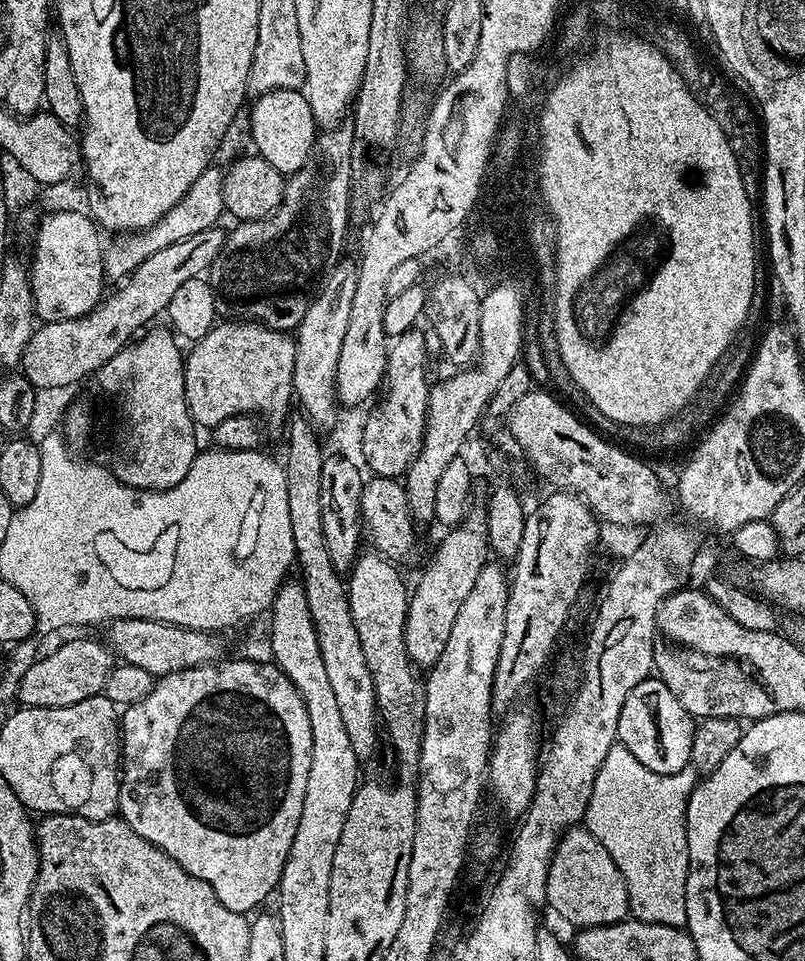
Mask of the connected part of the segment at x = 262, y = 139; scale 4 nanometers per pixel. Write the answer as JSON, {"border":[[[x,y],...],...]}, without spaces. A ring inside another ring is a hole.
{"border":[[[274,90],[255,97],[252,108],[252,144],[255,151],[274,170],[285,174],[296,172],[312,153],[312,143],[318,135],[318,125],[303,91]]]}

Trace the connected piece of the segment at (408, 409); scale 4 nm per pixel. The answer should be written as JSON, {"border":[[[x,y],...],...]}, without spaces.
{"border":[[[420,330],[404,332],[391,341],[388,350],[388,371],[386,373],[386,389],[388,393],[380,405],[373,407],[369,414],[369,422],[365,430],[365,462],[367,471],[377,476],[391,476],[400,478],[407,473],[420,452],[424,441],[424,427],[428,413],[428,393],[430,379],[428,380],[428,348],[424,345],[424,336]]]}

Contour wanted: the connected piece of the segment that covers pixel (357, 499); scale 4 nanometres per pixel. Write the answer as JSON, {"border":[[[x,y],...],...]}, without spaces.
{"border":[[[327,455],[322,468],[322,532],[325,535],[326,550],[330,560],[342,574],[347,573],[359,553],[358,542],[362,540],[361,496],[366,478],[363,469],[353,465],[346,459]]]}

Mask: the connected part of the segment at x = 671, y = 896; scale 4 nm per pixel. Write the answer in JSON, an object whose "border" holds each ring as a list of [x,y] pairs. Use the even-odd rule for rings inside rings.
{"border":[[[617,742],[610,754],[602,761],[602,770],[594,778],[594,794],[590,794],[590,806],[586,810],[583,823],[590,834],[606,846],[606,854],[614,858],[614,866],[622,874],[628,891],[628,910],[635,919],[647,924],[661,924],[684,928],[686,918],[686,878],[688,877],[688,839],[686,838],[686,810],[693,785],[684,784],[676,788],[682,779],[681,773],[658,774],[646,770],[634,754]]]}

